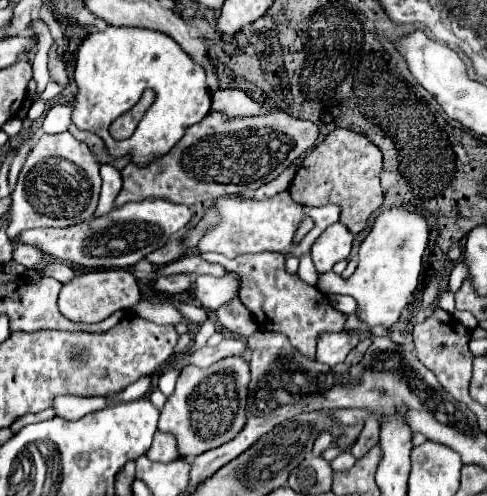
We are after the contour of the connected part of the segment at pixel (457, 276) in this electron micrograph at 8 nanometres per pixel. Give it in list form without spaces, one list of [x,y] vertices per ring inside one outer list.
[[[457,264],[457,266],[453,268],[451,276],[449,276],[449,292],[457,294],[457,290],[459,290],[461,284],[463,284],[463,280],[465,280],[465,268],[463,268],[463,264]]]

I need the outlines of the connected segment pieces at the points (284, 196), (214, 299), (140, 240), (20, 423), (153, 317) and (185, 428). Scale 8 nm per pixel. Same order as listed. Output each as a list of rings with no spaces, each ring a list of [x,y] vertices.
[[[283,190],[271,198],[265,200],[253,200],[253,198],[239,198],[239,196],[225,196],[219,198],[215,202],[217,206],[217,214],[219,214],[219,222],[217,226],[205,230],[203,238],[197,244],[199,252],[219,252],[225,254],[229,258],[235,258],[239,254],[247,254],[247,252],[279,252],[283,256],[297,256],[301,258],[303,254],[309,254],[311,244],[317,238],[305,238],[301,244],[293,246],[293,236],[297,226],[301,224],[303,218],[313,218],[313,222],[319,226],[319,234],[323,234],[323,230],[335,222],[339,222],[339,214],[341,214],[341,206],[337,204],[327,204],[327,206],[301,206],[297,202],[293,202],[289,190]]]
[[[229,272],[221,278],[215,278],[212,275],[199,275],[193,286],[193,298],[205,310],[215,310],[221,304],[229,302],[233,296],[237,296],[237,292],[241,288],[241,278],[235,272]]]
[[[145,200],[129,202],[121,208],[113,208],[101,218],[93,218],[69,228],[37,228],[21,232],[21,244],[35,244],[49,256],[83,266],[83,268],[127,268],[143,260],[149,252],[161,248],[173,234],[183,230],[191,220],[187,206],[169,200]]]
[[[45,410],[45,412],[39,412],[39,414],[25,414],[25,416],[21,416],[15,424],[11,424],[11,430],[13,432],[19,432],[23,426],[27,426],[27,424],[35,424],[35,422],[43,422],[43,420],[49,420],[49,418],[53,418],[55,414],[53,414],[53,410]]]
[[[141,300],[137,306],[133,306],[133,312],[139,314],[141,318],[147,318],[151,322],[157,324],[191,324],[191,320],[187,320],[171,302],[147,302]]]
[[[227,356],[209,368],[189,366],[181,370],[175,392],[167,398],[161,412],[159,430],[171,432],[177,438],[179,452],[187,460],[233,440],[233,436],[237,436],[245,426],[247,382],[249,362],[243,356]]]

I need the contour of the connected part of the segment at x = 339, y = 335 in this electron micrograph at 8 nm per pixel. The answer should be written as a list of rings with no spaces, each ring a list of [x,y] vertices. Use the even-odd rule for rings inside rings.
[[[335,332],[335,334],[323,334],[317,342],[317,354],[315,360],[321,364],[341,364],[345,356],[357,346],[357,336],[347,334],[347,332]]]

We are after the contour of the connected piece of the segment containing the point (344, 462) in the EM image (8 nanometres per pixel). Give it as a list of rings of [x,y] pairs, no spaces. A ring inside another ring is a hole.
[[[341,452],[337,458],[331,460],[331,468],[333,470],[347,470],[355,464],[355,458],[351,456],[351,452]]]

